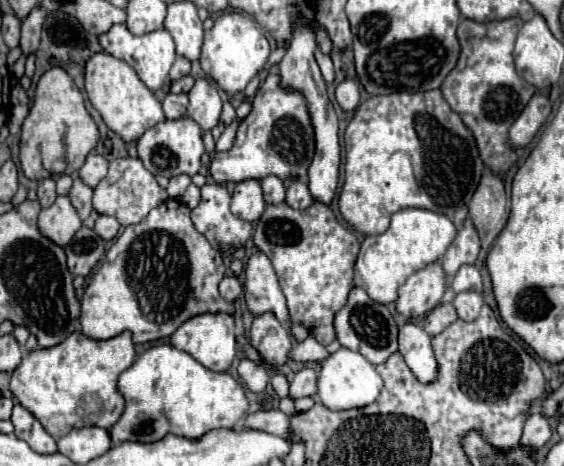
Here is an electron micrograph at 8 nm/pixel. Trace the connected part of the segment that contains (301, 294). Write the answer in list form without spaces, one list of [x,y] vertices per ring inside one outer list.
[[[314,201],[306,211],[296,211],[288,207],[286,203],[280,205],[266,205],[264,215],[254,223],[254,245],[268,255],[268,259],[274,265],[274,271],[278,273],[280,287],[286,295],[290,319],[294,323],[304,325],[310,335],[318,339],[322,345],[330,345],[336,339],[334,331],[334,317],[336,313],[348,303],[348,295],[354,289],[354,263],[358,259],[360,243],[354,233],[350,233],[346,227],[342,227],[332,209],[320,201]]]

